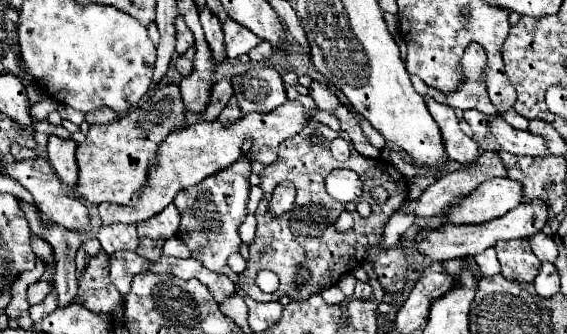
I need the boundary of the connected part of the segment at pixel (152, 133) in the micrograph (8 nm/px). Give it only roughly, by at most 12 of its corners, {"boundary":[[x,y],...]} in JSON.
{"boundary":[[179,85],[157,87],[77,145],[75,195],[139,201],[163,139],[183,125]]}

